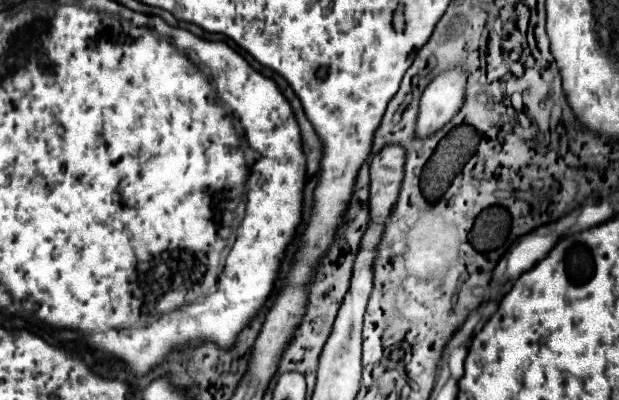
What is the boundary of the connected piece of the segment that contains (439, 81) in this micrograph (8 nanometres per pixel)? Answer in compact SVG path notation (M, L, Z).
M454 65L438 73L420 97L420 109L416 119L414 135L418 139L428 139L440 131L462 107L466 95L466 77L464 67Z

